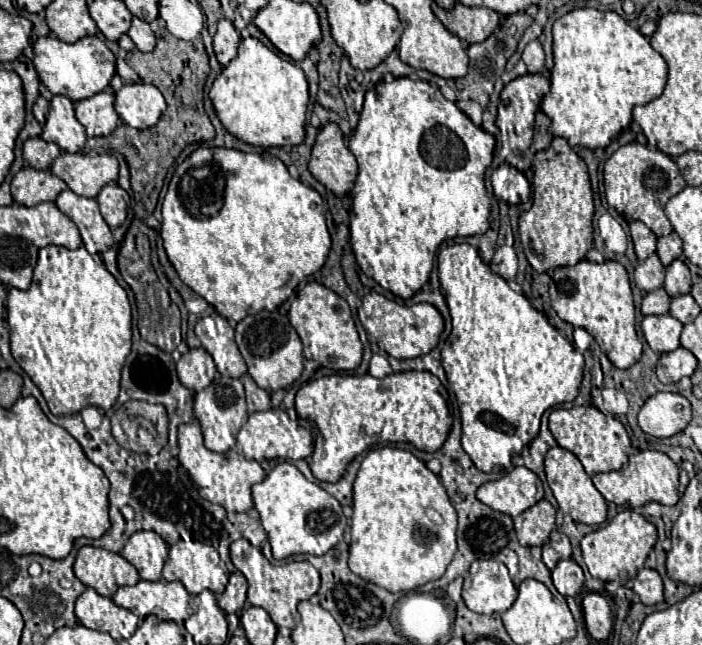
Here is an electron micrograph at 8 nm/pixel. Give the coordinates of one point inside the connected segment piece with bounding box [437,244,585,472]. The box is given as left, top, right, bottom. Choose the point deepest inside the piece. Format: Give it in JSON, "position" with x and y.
{"position":[506,364]}

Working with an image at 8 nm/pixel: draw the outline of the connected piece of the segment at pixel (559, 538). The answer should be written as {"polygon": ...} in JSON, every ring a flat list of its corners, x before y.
{"polygon":[[557,530,551,532,549,542,543,546,543,562,549,570,553,570,557,566,559,560,571,558,571,544,569,538]]}

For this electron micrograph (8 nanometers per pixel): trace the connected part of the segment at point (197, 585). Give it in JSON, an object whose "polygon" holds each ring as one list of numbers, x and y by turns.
{"polygon":[[179,540,169,548,169,560,162,570,162,578,167,582,183,582,189,594,199,594,201,590,221,594,229,572,213,546,199,540]]}

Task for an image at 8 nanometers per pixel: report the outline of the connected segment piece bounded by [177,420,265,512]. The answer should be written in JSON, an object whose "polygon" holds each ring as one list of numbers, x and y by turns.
{"polygon":[[197,420,189,424,181,424,178,428,177,439,179,446,177,458,181,466,193,478,193,482,199,486,198,492,205,500,223,506,227,512,249,512,253,508,251,486,265,478,265,470,255,460,247,460,243,454,233,452,233,450,225,454,207,450,203,444,201,426]]}

